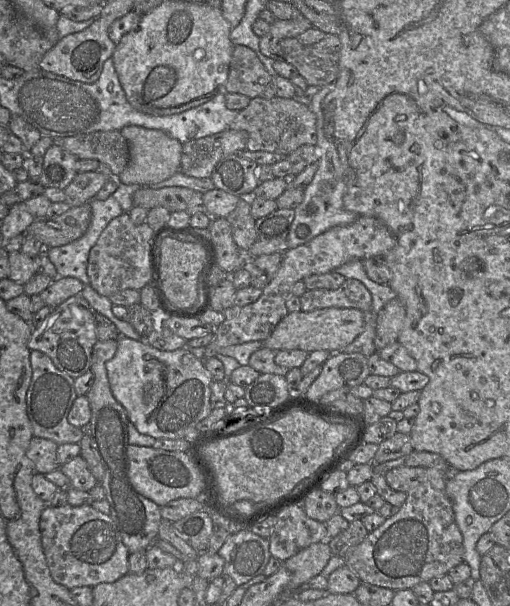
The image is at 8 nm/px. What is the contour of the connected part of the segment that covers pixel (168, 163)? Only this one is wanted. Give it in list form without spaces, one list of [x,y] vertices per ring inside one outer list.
[[[126,126],[120,130],[129,145],[130,159],[119,176],[125,185],[148,185],[164,181],[180,171],[183,144],[161,130]]]

